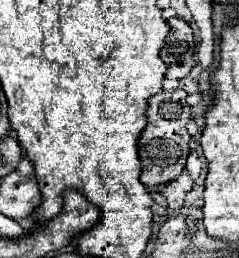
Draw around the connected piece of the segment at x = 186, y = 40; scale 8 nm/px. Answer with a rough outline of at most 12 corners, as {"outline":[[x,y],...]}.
{"outline":[[168,19],[162,59],[166,77],[182,79],[194,67],[192,27]]}

